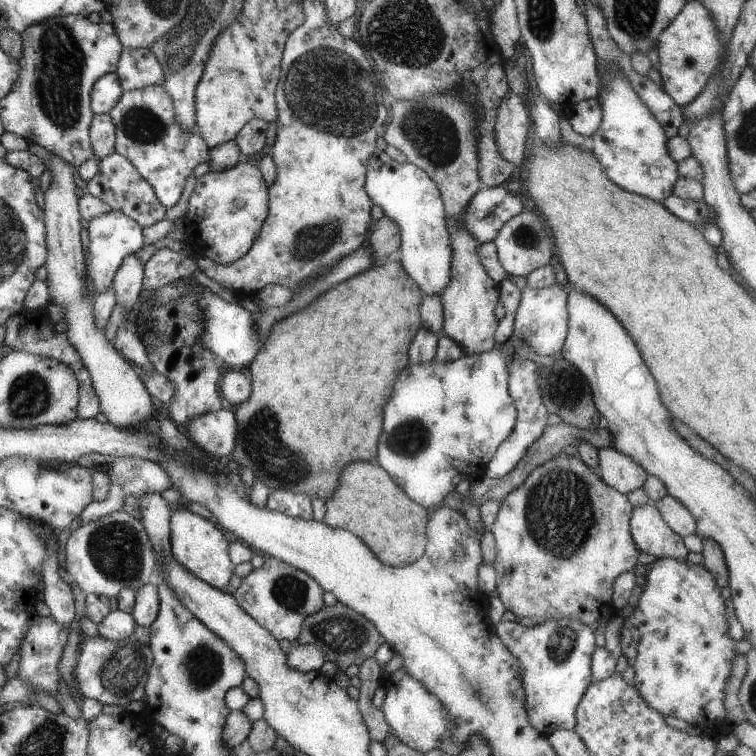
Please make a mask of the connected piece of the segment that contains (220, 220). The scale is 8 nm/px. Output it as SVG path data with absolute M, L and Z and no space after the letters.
M239 162L233 168L223 172L208 171L203 176L195 178L195 184L189 195L187 208L183 215L185 234L183 240L197 257L208 258L209 262L214 264L232 263L251 248L253 238L257 236L257 232L261 230L261 224L267 218L267 209L268 186L265 184L265 180L263 180L263 175L255 166Z

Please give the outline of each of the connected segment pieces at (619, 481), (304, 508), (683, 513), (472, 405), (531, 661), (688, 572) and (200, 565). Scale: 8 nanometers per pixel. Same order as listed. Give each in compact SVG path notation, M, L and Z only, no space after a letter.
M611 448L597 449L598 475L602 481L621 494L641 489L648 474L631 458Z
M279 488L272 490L267 496L264 509L283 513L289 518L312 520L310 498L305 494L289 490L279 490Z
M665 495L653 504L663 518L663 522L675 534L680 537L695 535L695 520L681 502L677 502L672 496Z
M499 344L481 354L461 355L451 362L408 364L395 378L389 400L383 406L383 432L377 440L377 462L393 482L413 502L428 511L437 508L461 480L474 481L484 476L497 447L513 430L516 410L507 390L507 364Z
M565 616L531 628L503 620L494 625L501 644L518 658L529 724L544 736L554 730L572 730L577 724L575 708L592 681L590 660L596 646L591 630L579 620Z
M655 558L647 567L649 571L644 575L645 586L640 590L637 605L630 616L623 618L619 631L620 652L634 671L633 686L659 714L673 716L699 727L704 735L718 737L722 728L733 726L725 720L723 690L736 655L735 640L727 634L720 588L702 564L695 565L686 559Z
M176 505L169 517L169 545L173 558L192 572L199 580L217 590L225 591L233 574L233 564L229 560L228 542L219 528L206 518L191 512L185 505Z

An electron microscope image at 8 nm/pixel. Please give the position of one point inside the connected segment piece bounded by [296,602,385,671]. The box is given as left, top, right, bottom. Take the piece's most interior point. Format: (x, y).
(343, 636)

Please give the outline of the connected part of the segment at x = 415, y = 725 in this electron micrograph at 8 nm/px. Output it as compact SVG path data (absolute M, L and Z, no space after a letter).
M402 667L385 677L380 684L385 690L380 709L392 734L401 741L401 744L417 752L426 753L428 750L435 749L437 742L453 726L449 716L443 712L439 700L433 694L429 694L429 690L425 690L415 678L407 676Z

